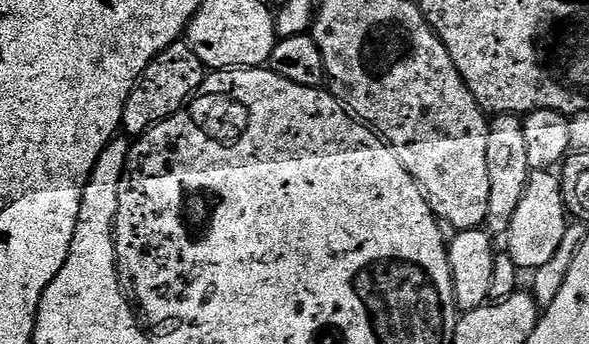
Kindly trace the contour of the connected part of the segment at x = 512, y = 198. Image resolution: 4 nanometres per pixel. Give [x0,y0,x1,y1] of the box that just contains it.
[486,113,533,235]

